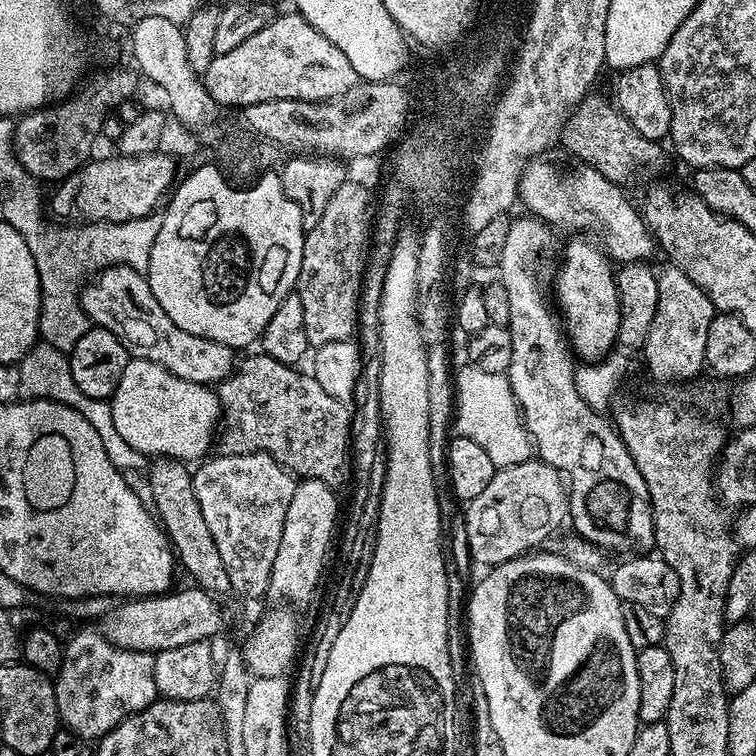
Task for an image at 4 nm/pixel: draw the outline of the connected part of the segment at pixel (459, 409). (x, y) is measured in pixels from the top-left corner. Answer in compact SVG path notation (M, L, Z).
M467 366L454 376L454 428L470 442L478 442L497 469L533 459L532 437L524 428L520 407L516 405L505 373L486 374L486 370Z

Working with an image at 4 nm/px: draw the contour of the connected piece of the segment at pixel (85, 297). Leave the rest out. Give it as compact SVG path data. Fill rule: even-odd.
M116 264L97 272L80 289L80 305L95 327L113 332L118 342L126 346L129 357L150 360L178 374L178 378L186 378L186 382L216 386L238 367L237 349L210 338L198 338L198 334L186 334L182 326L174 326L170 314L158 306L147 275L130 266Z

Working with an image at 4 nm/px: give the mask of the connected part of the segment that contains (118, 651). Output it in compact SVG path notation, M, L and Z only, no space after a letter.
M95 627L85 628L88 628L85 632L74 633L72 641L67 641L63 645L63 655L67 659L63 661L59 672L54 676L56 705L60 723L67 731L83 737L88 742L96 742L107 732L114 730L118 722L122 722L127 716L134 715L135 712L149 708L158 699L155 686L156 657L150 652L131 652L126 648L114 646Z

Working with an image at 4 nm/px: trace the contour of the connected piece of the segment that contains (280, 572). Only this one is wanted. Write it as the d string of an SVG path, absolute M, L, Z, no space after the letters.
M301 479L294 490L294 498L290 498L290 510L286 510L286 522L282 526L282 542L278 542L278 558L274 558L274 566L270 574L267 595L276 600L308 600L312 591L320 584L320 575L324 572L324 563L328 560L328 551L332 548L332 535L337 535L336 515L340 512L340 504L336 501L333 485L321 480Z

